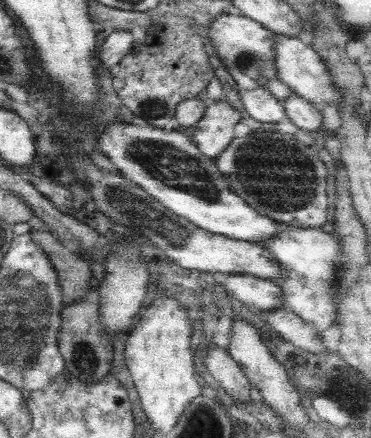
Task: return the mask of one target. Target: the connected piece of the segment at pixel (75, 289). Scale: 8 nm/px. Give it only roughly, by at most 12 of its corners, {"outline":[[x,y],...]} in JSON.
{"outline":[[49,230],[27,234],[48,256],[63,305],[89,290],[88,264]]}

